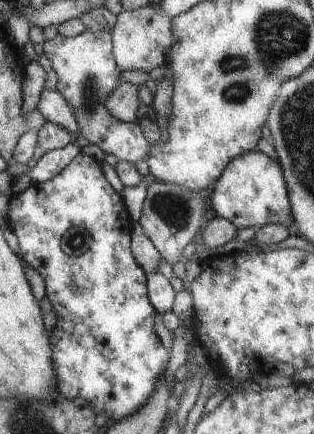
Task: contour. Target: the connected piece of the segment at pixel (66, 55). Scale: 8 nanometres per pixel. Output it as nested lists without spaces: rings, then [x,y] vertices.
[[[86,30],[84,33],[78,34],[76,37],[67,38],[58,34],[51,40],[46,40],[43,44],[43,51],[50,60],[54,71],[58,75],[57,90],[67,99],[77,117],[80,135],[84,139],[88,139],[90,144],[98,145],[105,154],[111,153],[115,155],[119,161],[127,161],[135,164],[140,159],[146,160],[151,148],[149,143],[142,134],[142,129],[137,122],[123,122],[116,119],[108,113],[108,108],[105,106],[105,101],[110,97],[113,89],[119,84],[119,77],[122,73],[117,66],[114,36],[111,32],[104,30]]]

